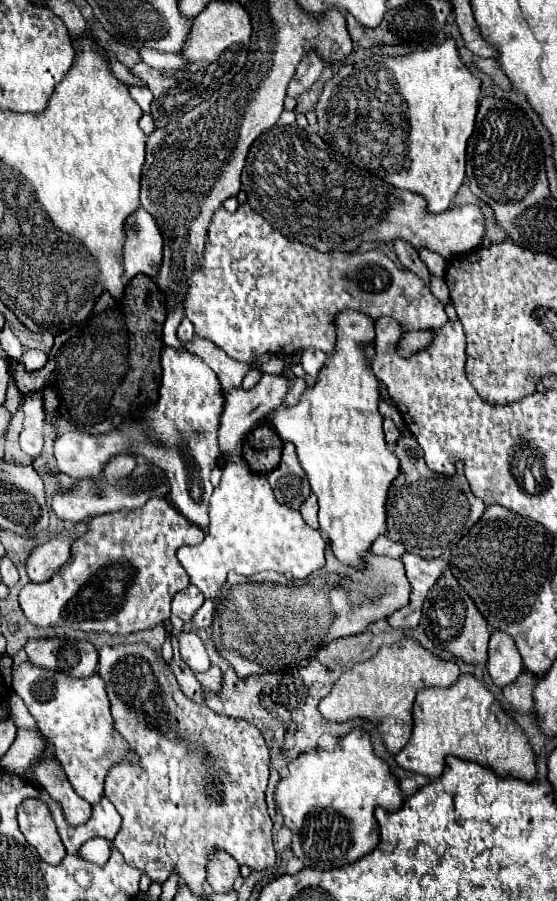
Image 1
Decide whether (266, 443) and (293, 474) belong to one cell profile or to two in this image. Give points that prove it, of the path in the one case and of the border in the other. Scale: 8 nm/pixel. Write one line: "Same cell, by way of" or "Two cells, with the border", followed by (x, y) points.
Two cells, with the border (267, 475), (270, 474), (272, 470), (275, 470), (276, 466), (278, 466), (278, 464), (280, 463), (283, 441)

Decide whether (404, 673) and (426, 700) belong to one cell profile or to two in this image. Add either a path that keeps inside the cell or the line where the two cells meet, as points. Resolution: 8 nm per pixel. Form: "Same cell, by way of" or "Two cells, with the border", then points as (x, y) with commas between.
Two cells, with the border (395, 757), (410, 739), (413, 728), (412, 708), (416, 696), (422, 690), (431, 687), (450, 688), (450, 686), (453, 686), (458, 681), (461, 675)

